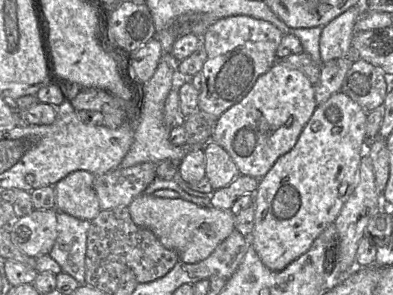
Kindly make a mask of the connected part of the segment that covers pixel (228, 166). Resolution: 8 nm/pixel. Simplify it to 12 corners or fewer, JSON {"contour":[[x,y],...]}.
{"contour":[[219,144],[204,145],[206,177],[214,191],[240,171]]}

